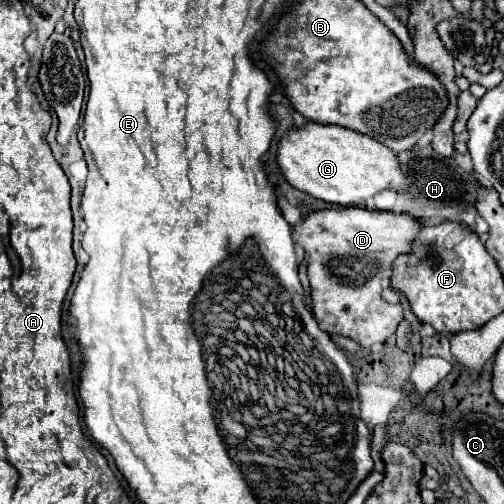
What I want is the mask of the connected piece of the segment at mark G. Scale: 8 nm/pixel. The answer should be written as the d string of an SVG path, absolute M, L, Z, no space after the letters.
M308 123L302 129L296 129L296 127L290 129L278 143L278 165L280 165L286 181L292 187L296 187L316 199L322 199L330 205L336 203L340 207L360 207L380 191L390 189L390 191L398 193L398 191L406 191L410 187L410 175L408 175L408 171L402 169L394 151L386 149L386 145L366 137L364 133L358 133L358 131L352 131L346 127L336 127L336 125Z

